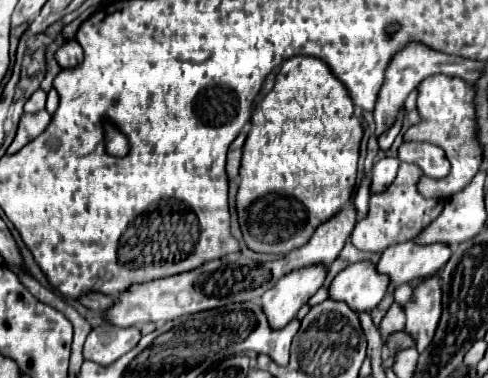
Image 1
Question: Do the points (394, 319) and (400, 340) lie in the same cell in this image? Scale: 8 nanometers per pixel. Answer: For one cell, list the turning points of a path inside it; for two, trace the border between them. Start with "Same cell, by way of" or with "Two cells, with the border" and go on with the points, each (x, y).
Two cells, with the border (384, 340), (387, 340), (387, 337), (389, 337), (389, 335), (393, 335), (393, 333), (398, 333), (399, 331), (406, 330)

